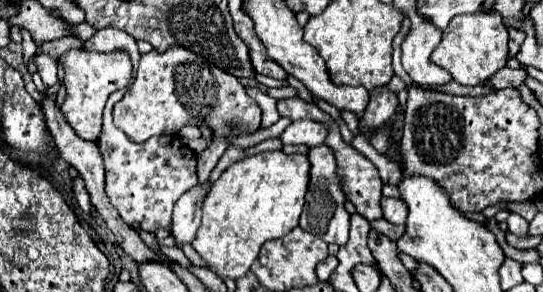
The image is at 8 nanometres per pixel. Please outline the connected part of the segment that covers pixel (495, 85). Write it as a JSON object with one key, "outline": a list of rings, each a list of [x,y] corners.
{"outline":[[[503,67],[501,71],[497,71],[495,77],[487,79],[487,83],[483,85],[489,85],[491,89],[505,89],[505,87],[519,87],[523,85],[523,79],[527,77],[527,73],[523,69],[509,69],[509,67]]]}

